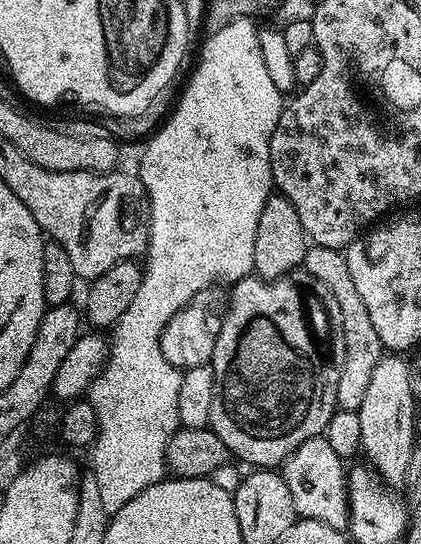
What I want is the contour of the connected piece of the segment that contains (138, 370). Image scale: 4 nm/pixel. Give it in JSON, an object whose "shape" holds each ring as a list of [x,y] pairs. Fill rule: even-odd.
{"shape":[[[238,16],[206,37],[208,40],[199,52],[199,65],[175,113],[162,121],[163,129],[144,146],[139,160],[137,175],[147,191],[149,205],[143,281],[129,310],[110,329],[107,362],[85,393],[99,423],[99,433],[89,448],[89,472],[97,480],[98,493],[108,514],[121,510],[129,498],[137,498],[141,490],[164,479],[168,471],[169,438],[180,427],[177,390],[181,390],[183,377],[183,372],[161,354],[159,339],[168,322],[190,302],[193,294],[218,285],[218,280],[234,286],[252,275],[255,267],[253,242],[257,238],[257,221],[265,202],[273,195],[269,142],[285,103],[284,93],[273,86],[265,70],[259,45],[260,29],[255,28],[255,23],[254,19]]]}

